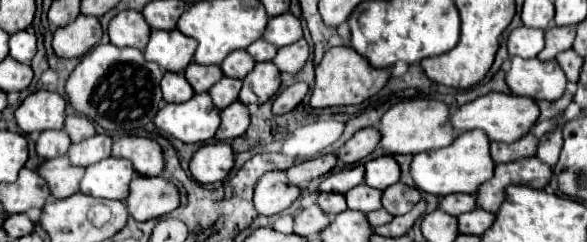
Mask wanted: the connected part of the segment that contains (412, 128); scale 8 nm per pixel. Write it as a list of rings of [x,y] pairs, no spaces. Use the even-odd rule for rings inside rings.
[[[416,98],[398,102],[380,118],[380,146],[390,154],[416,154],[444,148],[450,144],[452,136],[456,136],[456,130],[448,124],[448,112],[450,108],[438,100]]]

